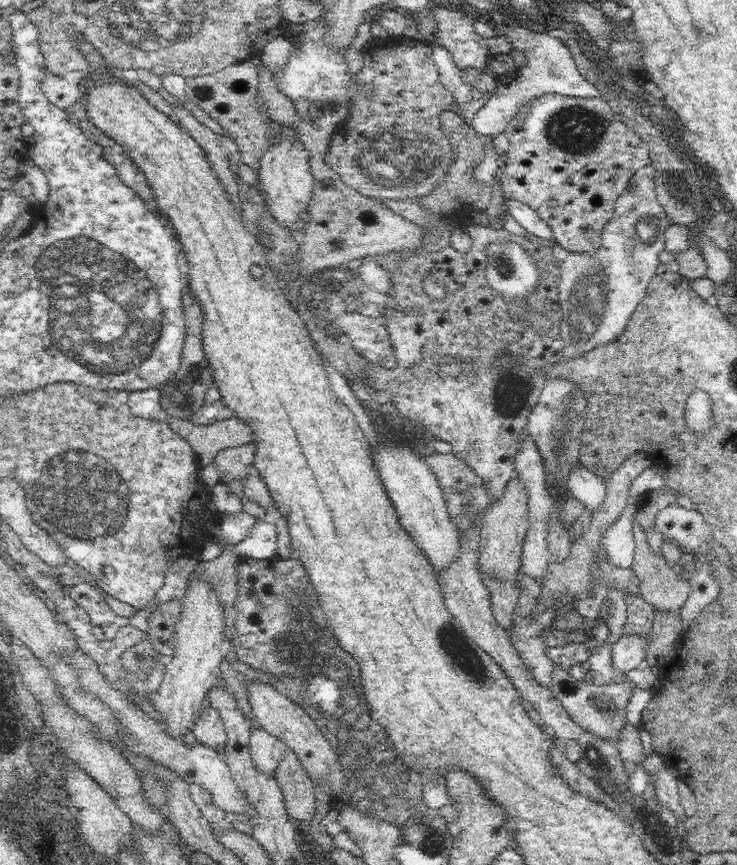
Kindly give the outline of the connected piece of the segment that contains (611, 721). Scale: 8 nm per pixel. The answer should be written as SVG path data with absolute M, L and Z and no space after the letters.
M555 664L551 676L551 692L555 702L560 702L568 711L570 718L580 726L604 740L617 741L624 726L628 725L626 708L634 694L635 683L626 678L623 682L612 681L610 684L590 684L590 679L576 680L571 673Z

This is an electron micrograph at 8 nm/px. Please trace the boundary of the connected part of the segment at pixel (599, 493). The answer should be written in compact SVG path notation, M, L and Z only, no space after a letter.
M580 464L572 468L567 487L568 496L576 498L591 515L599 510L606 499L605 481Z

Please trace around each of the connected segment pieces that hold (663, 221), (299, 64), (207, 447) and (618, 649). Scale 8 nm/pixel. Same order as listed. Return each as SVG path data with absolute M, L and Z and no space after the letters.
M648 162L643 169L637 170L629 180L633 191L626 189L616 199L615 212L602 230L602 246L590 255L586 252L567 252L559 243L551 246L552 254L560 267L560 284L557 287L562 312L560 336L563 337L564 350L561 360L570 360L594 350L600 344L608 344L620 336L630 320L630 316L646 297L648 286L656 275L660 264L660 252L666 246L666 229L672 224L664 207L658 202L655 193L656 169Z
M323 15L315 20L302 24L302 30L302 34L290 33L289 28L285 28L282 32L282 35L286 37L292 44L292 54L290 54L290 58L288 58L287 64L277 73L277 76L275 77L275 80L277 81L279 87L278 89L280 89L282 93L286 94L286 96L290 97L290 99L292 99L293 101L304 98L308 99L308 104L311 104L313 102L316 102L317 100L322 100L327 102L327 105L334 103L344 103L344 105L350 105L356 95L358 95L358 97L366 97L373 95L373 92L371 92L371 88L363 88L362 85L358 85L358 83L356 83L355 76L353 75L353 77L351 77L351 75L347 73L347 60L344 54L345 51L347 51L350 47L347 47L346 49L341 49L340 51L334 51L334 49L330 49L330 47L328 47L328 45L324 43L324 34L326 34L326 20Z
M170 416L167 421L174 432L192 445L200 468L212 463L217 453L227 446L235 447L254 440L252 427L236 416L204 426L195 426L180 417Z
M638 634L623 635L612 645L612 667L617 674L634 670L647 663L646 647L649 639Z

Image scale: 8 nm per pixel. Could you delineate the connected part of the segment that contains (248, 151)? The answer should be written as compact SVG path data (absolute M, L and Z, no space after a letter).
M250 59L235 62L226 69L220 70L218 74L186 77L185 82L187 98L230 132L230 137L240 150L237 159L251 166L258 174L260 159L270 146L272 120L266 112L258 112L258 102L254 100L259 94L259 72L256 66Z

